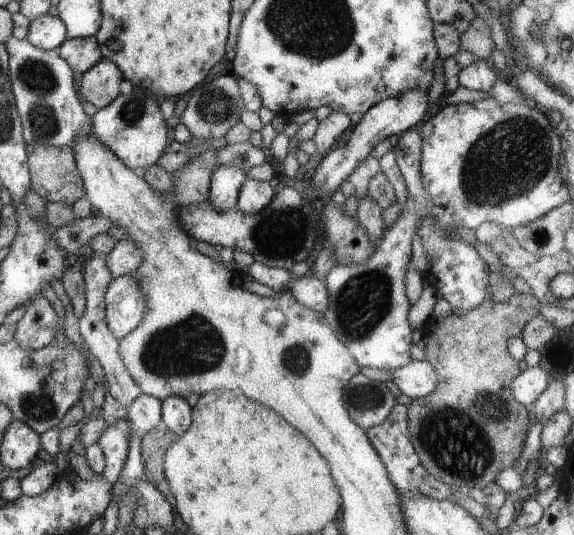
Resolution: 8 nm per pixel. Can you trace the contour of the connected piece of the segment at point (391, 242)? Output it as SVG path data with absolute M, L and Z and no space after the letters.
M412 128L395 139L394 150L398 170L402 173L407 190L407 201L403 211L395 223L383 232L383 237L377 243L374 254L359 265L334 265L324 280L329 292L329 303L323 314L326 322L331 326L334 334L342 341L342 344L350 351L358 366L362 369L387 370L390 374L397 368L407 365L410 358L410 345L412 345L413 328L407 319L411 303L406 294L405 276L411 261L412 238L414 238L418 218L429 214L431 202L429 194L424 188L421 177L421 133L418 128Z

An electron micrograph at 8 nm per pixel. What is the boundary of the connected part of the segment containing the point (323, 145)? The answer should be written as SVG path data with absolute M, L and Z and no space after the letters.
M332 111L325 119L318 123L317 131L309 148L319 150L320 154L324 156L334 149L338 136L352 128L351 124L352 120L350 120L346 113Z

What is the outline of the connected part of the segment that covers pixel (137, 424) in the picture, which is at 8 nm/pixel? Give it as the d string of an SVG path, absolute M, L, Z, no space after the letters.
M140 393L127 408L131 429L142 438L147 432L161 427L161 400Z

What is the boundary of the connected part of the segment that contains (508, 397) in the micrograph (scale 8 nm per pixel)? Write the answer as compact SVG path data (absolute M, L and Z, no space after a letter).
M516 291L516 293L506 300L504 303L499 303L493 298L489 297L477 306L476 308L470 309L468 312L450 315L449 317L430 317L425 328L425 358L430 364L436 369L439 381L436 388L428 395L423 398L416 398L414 402L408 406L407 412L407 425L410 433L410 438L417 452L418 458L421 460L422 466L437 479L443 480L446 484L456 490L466 490L470 488L480 488L483 489L486 485L491 485L495 482L496 476L499 472L504 469L509 469L513 466L514 461L520 456L522 452L522 447L528 445L529 435L528 432L528 410L524 405L521 405L515 400L511 394L511 388L509 387L513 378L518 376L520 373L520 366L518 366L519 361L514 360L507 349L507 342L512 337L520 337L522 329L526 326L527 322L530 322L532 318L539 314L540 302L534 295L525 295L524 293Z

